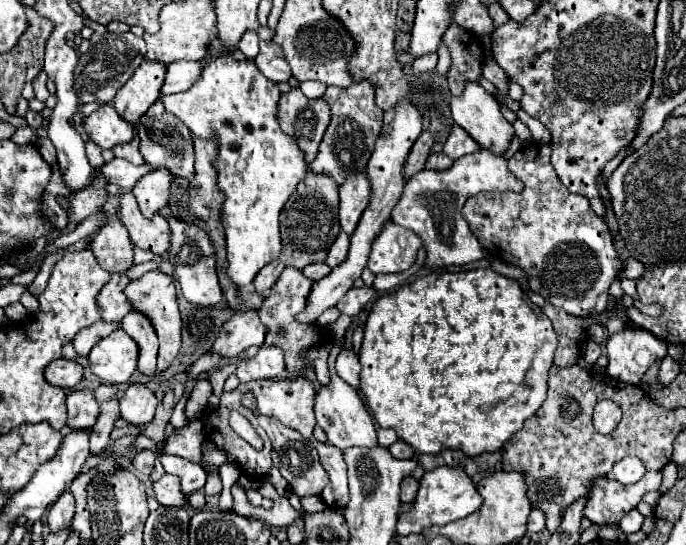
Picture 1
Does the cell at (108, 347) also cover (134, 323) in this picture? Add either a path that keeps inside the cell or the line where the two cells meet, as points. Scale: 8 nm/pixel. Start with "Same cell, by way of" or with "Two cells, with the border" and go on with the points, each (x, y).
Two cells, with the border (120, 326), (133, 340), (135, 340), (137, 346), (139, 347), (137, 362), (138, 370)

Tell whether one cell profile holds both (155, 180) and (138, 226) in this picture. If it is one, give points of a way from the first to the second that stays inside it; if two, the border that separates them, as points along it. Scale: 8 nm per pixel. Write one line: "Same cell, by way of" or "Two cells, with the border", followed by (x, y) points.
Two cells, with the border (132, 191), (143, 216), (154, 218), (155, 214), (163, 212)

